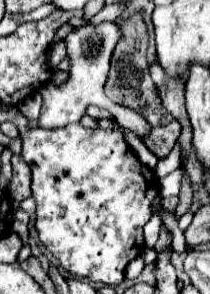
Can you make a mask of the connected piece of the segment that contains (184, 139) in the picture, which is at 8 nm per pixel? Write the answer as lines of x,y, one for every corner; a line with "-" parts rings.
154,63
150,67
150,75
152,75
152,81
158,89
164,109
182,125
182,133
180,133
178,141
182,147
182,159
188,159
190,149
192,149
192,143
190,143
192,127
188,121
188,113
184,109
184,89
180,87
180,83
172,83
172,79
168,79
168,75
164,75
164,69
158,63

